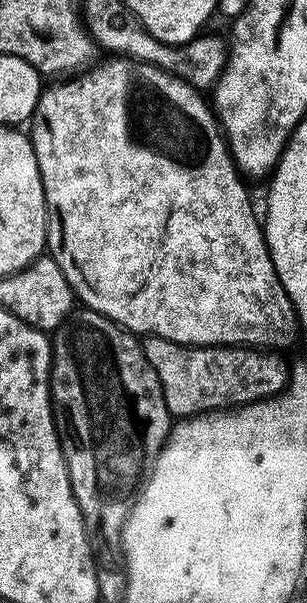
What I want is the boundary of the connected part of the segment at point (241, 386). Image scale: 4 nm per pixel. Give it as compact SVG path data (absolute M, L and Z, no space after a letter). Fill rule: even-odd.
M149 336L142 341L145 358L149 358L149 366L157 374L161 382L161 390L165 394L165 406L172 417L190 418L210 414L216 410L234 410L244 404L257 404L270 396L278 396L287 387L289 364L282 360L275 350L257 348L241 348L238 346L205 346L193 348L190 344L169 342L160 336Z

